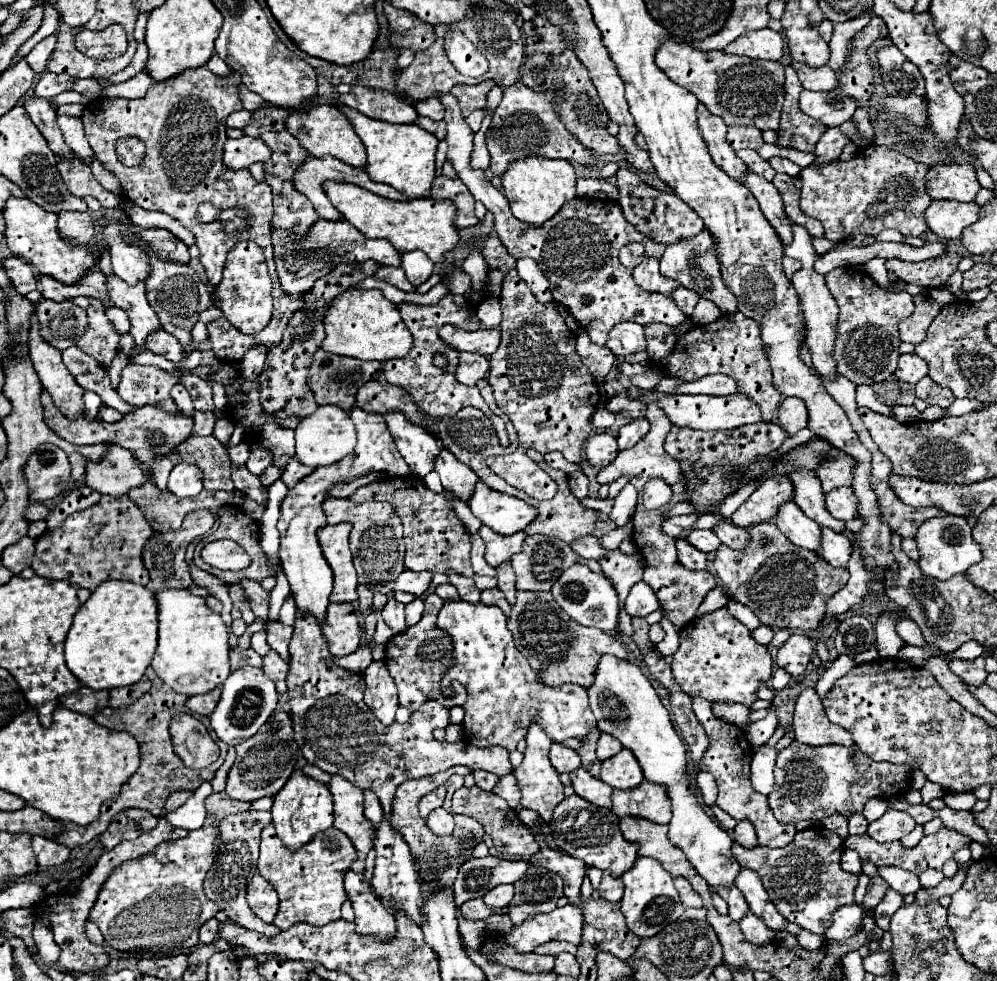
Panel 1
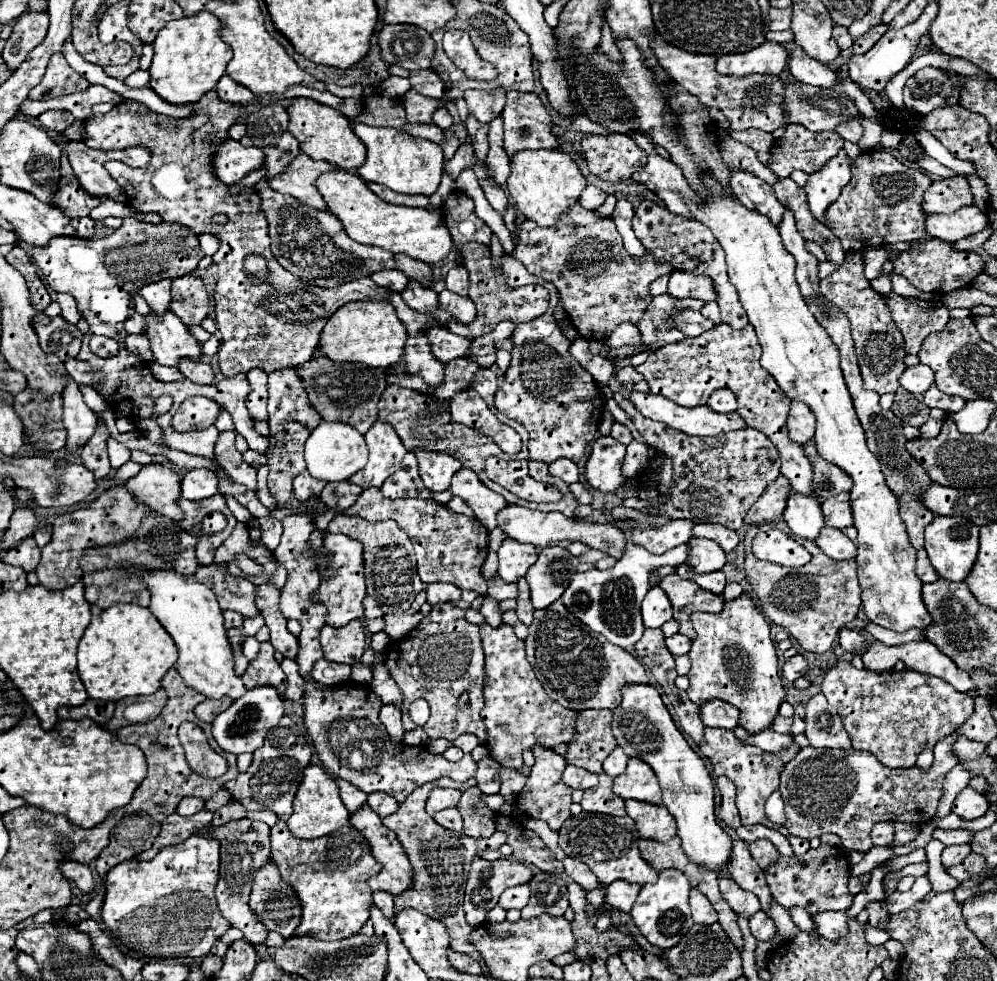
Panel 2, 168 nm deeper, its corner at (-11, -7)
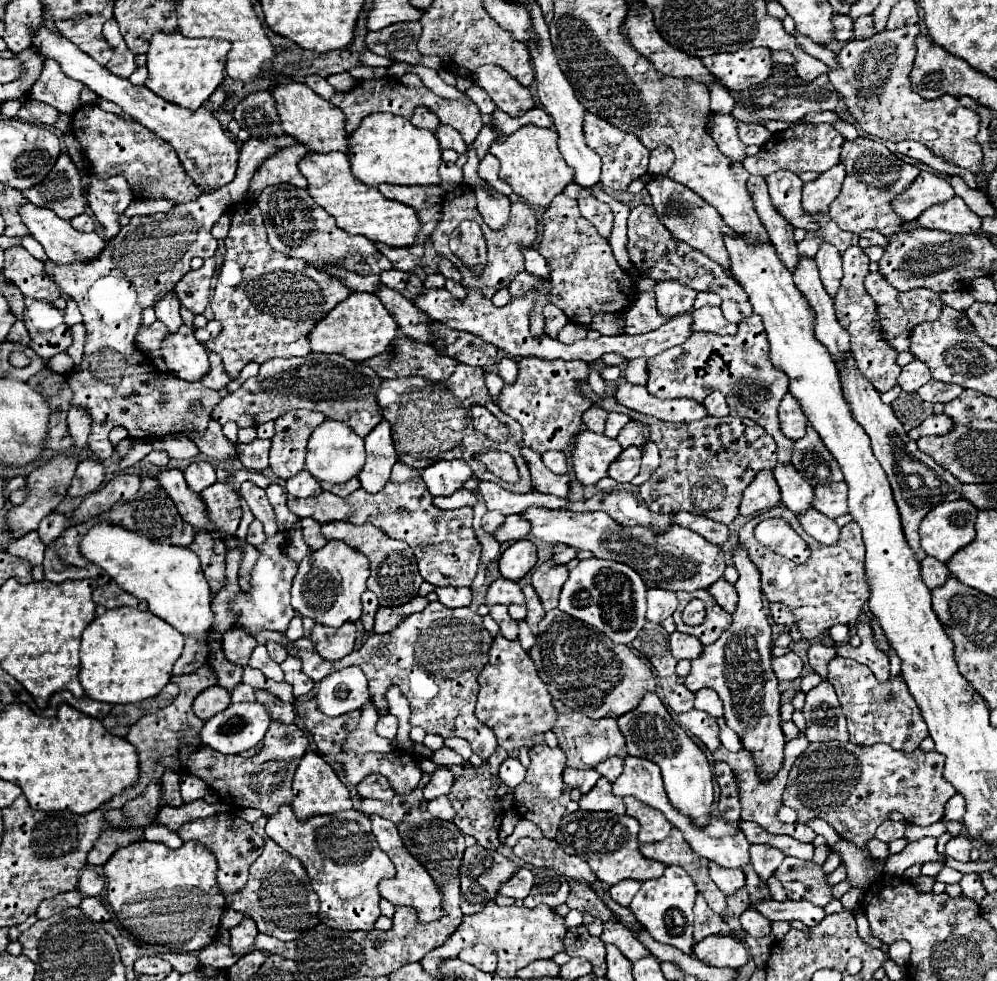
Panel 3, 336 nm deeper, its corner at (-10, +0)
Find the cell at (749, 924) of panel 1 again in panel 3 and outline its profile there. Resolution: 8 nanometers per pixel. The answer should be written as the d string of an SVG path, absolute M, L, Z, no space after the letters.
M752 907L746 909L746 913L742 913L740 923L742 923L742 929L744 929L750 937L760 939L760 937L770 935L770 921L768 921L762 913L758 913L756 909L752 909Z

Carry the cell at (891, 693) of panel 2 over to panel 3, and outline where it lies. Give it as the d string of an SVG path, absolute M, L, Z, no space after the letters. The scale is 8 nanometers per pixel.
M836 655L828 663L828 681L834 685L842 705L842 713L848 719L848 733L852 743L858 743L858 745L886 743L892 749L912 753L918 749L922 739L926 739L926 733L928 733L926 723L902 675L890 677L888 681L878 681L866 665L860 665L854 659Z

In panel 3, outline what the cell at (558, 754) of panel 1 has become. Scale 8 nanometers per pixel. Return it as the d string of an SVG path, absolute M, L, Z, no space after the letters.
M566 767L562 777L570 787L578 787L582 793L590 791L600 779L600 775L594 769L572 769L572 767Z

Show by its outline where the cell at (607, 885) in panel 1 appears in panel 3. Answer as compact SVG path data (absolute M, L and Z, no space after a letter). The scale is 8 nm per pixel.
M626 879L626 881L620 881L616 885L612 885L608 889L608 897L616 903L620 903L622 907L628 907L632 897L638 893L640 889L640 881L634 881L634 879Z

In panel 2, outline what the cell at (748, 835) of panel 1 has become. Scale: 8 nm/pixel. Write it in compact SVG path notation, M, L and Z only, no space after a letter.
M769 840L751 842L749 850L751 850L751 856L755 858L755 862L759 864L761 870L767 870L771 864L775 864L775 860L779 860L779 852Z

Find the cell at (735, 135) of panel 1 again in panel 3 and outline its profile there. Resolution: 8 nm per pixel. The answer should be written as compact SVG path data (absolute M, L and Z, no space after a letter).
M740 123L738 125L738 133L740 133L742 143L746 143L746 145L758 145L758 147L762 147L772 137L772 133L766 127L762 127L762 125L750 125L750 123Z

